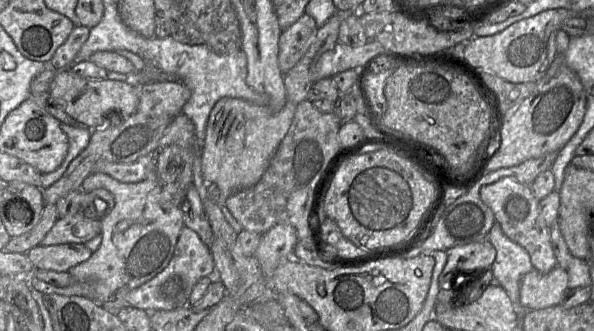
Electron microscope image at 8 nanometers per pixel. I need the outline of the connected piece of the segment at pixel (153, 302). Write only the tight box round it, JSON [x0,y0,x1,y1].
[126,226,215,313]

